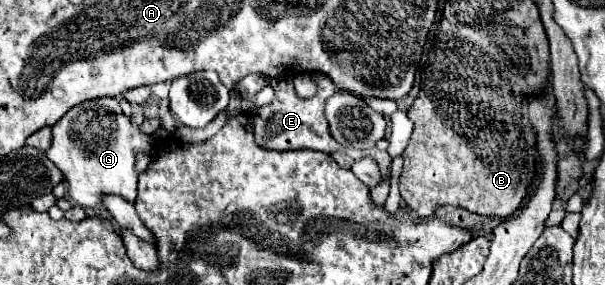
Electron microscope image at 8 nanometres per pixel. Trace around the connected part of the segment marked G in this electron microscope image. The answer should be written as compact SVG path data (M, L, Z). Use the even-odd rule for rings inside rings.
M101 97L77 105L71 113L67 113L67 117L63 117L63 121L59 121L59 125L53 127L53 143L47 157L61 169L69 185L69 199L73 205L83 209L101 209L107 193L119 195L131 205L135 203L139 173L131 151L137 155L151 153L153 149L155 139L139 125L131 123L131 119L121 111L119 99Z

